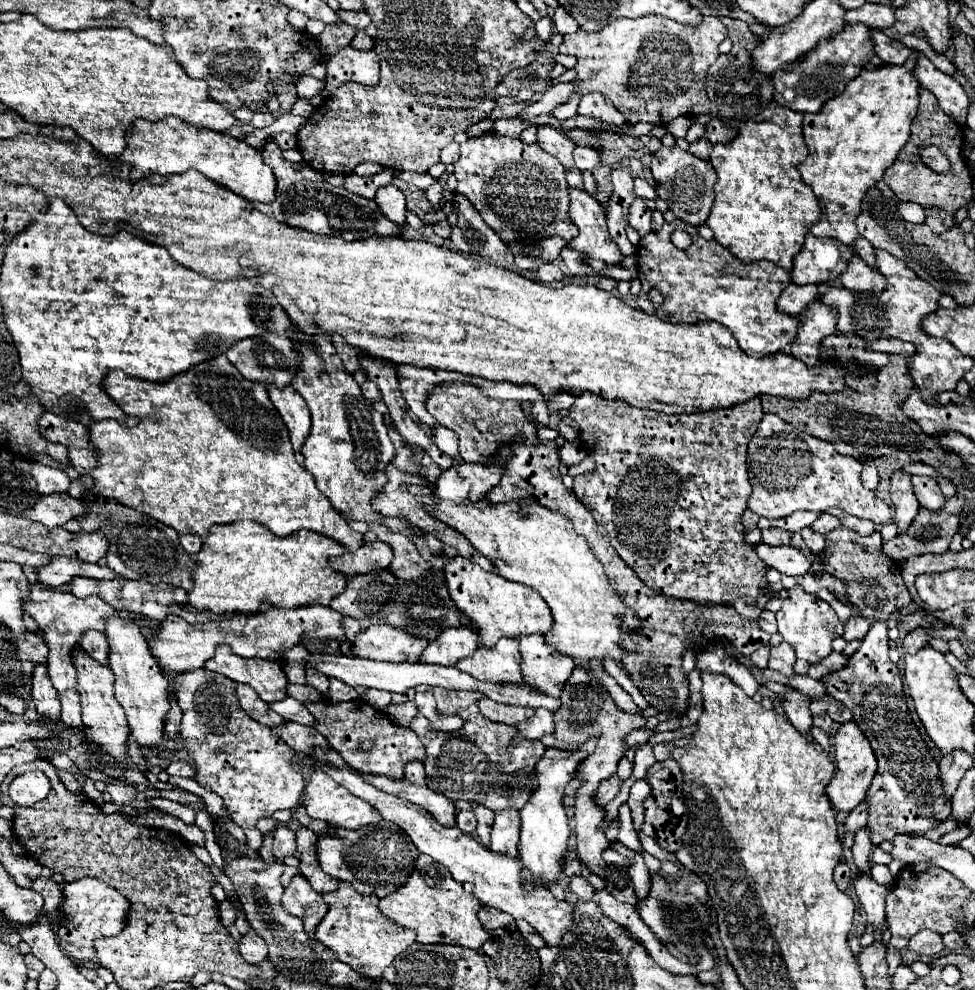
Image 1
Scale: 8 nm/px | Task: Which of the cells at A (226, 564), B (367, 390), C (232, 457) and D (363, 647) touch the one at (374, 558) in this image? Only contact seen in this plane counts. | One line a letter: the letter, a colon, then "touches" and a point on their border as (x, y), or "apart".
A: touches (334, 568)
B: apart
C: touches (354, 551)
D: apart

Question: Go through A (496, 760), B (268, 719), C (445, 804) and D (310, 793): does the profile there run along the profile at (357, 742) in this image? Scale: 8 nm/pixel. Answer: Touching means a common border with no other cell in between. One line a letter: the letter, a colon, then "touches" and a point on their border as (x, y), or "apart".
A: touches (420, 741)
B: apart
C: touches (383, 776)
D: apart

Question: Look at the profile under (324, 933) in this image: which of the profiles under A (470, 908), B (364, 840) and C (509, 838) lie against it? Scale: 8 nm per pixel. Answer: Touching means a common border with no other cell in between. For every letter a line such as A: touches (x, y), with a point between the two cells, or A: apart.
A: touches (395, 921)
B: touches (358, 891)
C: apart

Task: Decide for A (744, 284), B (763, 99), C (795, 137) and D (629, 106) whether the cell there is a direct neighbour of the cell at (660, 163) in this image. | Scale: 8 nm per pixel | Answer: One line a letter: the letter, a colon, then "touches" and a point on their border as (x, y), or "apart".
A: touches (689, 224)
B: touches (697, 155)
C: touches (713, 188)
D: apart

